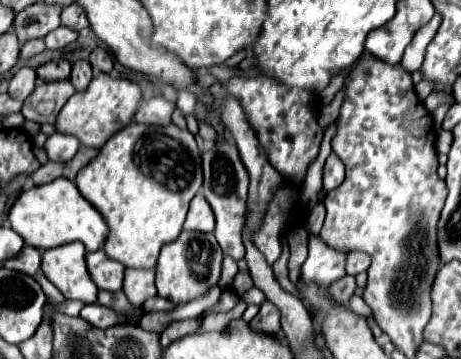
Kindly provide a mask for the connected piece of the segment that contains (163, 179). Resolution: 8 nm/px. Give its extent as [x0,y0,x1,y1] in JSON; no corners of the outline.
[75,123,203,269]

